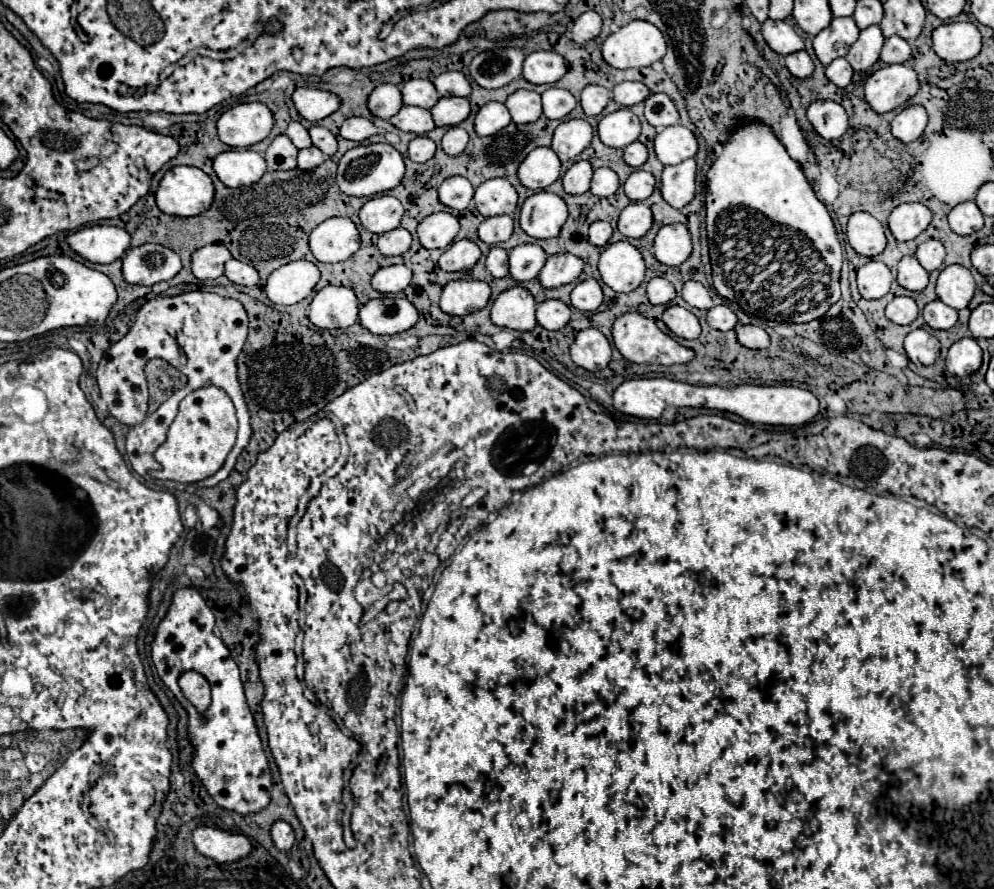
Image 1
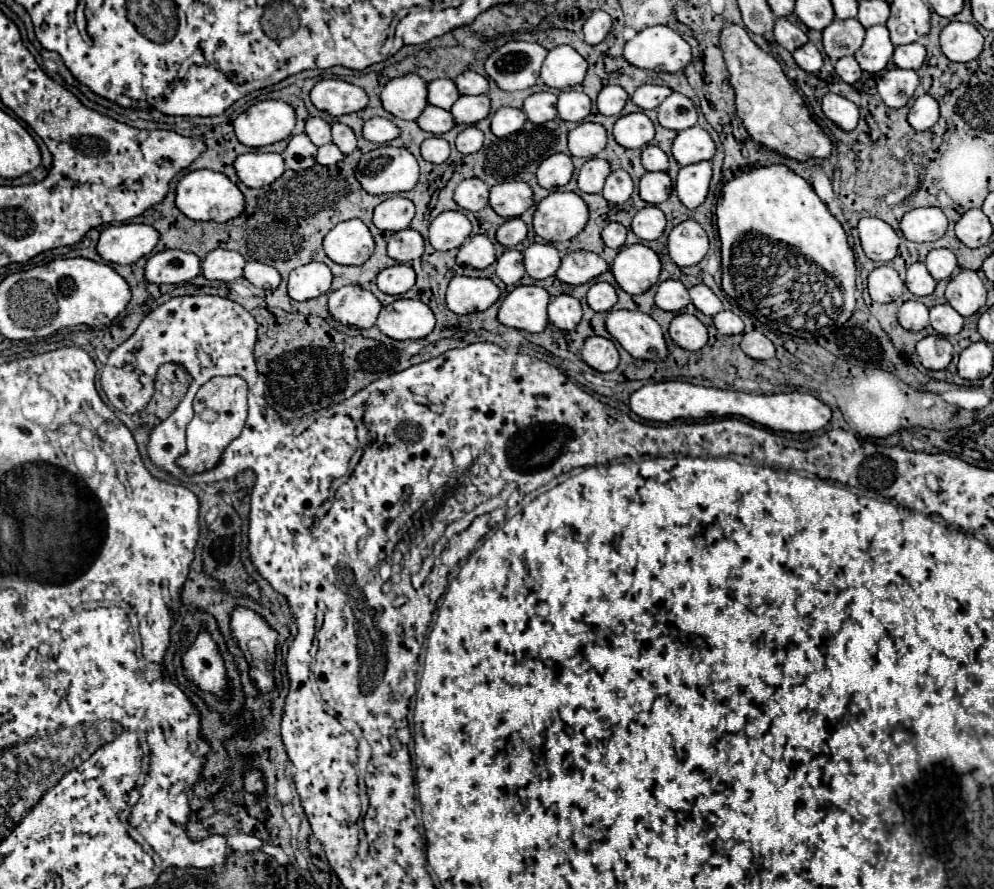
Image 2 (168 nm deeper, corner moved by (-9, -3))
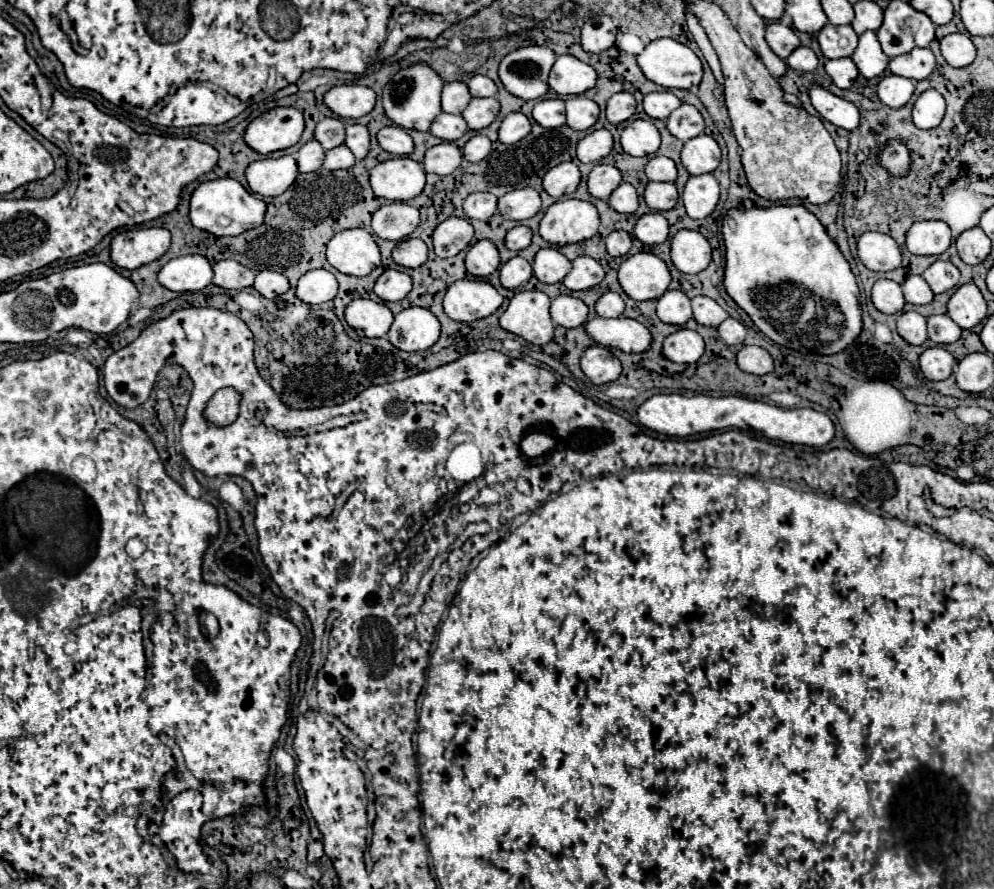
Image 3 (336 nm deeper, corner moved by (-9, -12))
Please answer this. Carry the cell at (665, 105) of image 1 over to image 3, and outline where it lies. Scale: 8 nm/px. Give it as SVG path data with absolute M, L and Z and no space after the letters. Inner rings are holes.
M680 104L680 108L670 112L670 116L666 120L666 128L672 136L686 142L704 132L704 118L694 106Z

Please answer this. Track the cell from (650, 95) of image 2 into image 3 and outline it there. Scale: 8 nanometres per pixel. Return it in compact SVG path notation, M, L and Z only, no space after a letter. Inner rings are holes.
M652 92L652 94L646 94L644 96L644 112L650 116L650 118L660 118L660 120L666 120L668 114L678 108L682 102L672 94L672 92Z

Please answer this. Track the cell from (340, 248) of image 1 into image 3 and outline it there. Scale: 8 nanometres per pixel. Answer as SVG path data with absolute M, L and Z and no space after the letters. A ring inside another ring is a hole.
M362 228L338 232L328 242L326 258L338 272L350 276L366 276L380 264L378 246Z

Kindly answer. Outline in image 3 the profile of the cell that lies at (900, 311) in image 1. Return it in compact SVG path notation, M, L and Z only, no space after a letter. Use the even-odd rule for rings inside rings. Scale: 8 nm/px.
M904 312L898 318L898 334L908 344L924 344L928 340L926 334L926 318L918 312Z

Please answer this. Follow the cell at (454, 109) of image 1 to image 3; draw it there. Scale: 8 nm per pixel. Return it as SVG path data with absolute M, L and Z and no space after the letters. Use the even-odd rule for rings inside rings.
M472 98L462 112L462 118L470 130L482 130L494 122L498 110L500 104L496 98Z

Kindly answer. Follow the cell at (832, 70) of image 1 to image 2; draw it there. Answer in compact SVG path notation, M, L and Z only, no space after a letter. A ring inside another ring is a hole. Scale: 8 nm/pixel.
M852 55L838 59L838 61L834 63L834 69L836 69L838 77L840 77L842 81L846 81L846 83L856 83L856 81L860 79L860 73L862 73L858 61L856 61Z

